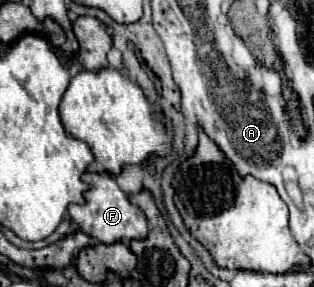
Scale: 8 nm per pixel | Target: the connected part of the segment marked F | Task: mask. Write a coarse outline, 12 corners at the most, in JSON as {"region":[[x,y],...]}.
{"region":[[86,171],[69,216],[103,244],[143,240],[145,214],[113,176]]}

